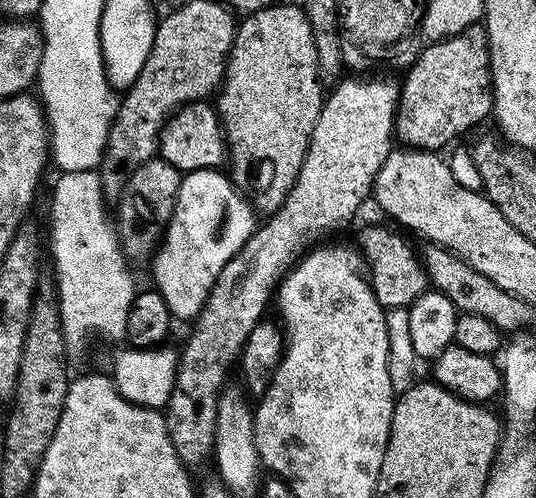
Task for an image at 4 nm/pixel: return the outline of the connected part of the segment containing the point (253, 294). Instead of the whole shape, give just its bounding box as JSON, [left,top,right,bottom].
[165,78,400,469]

